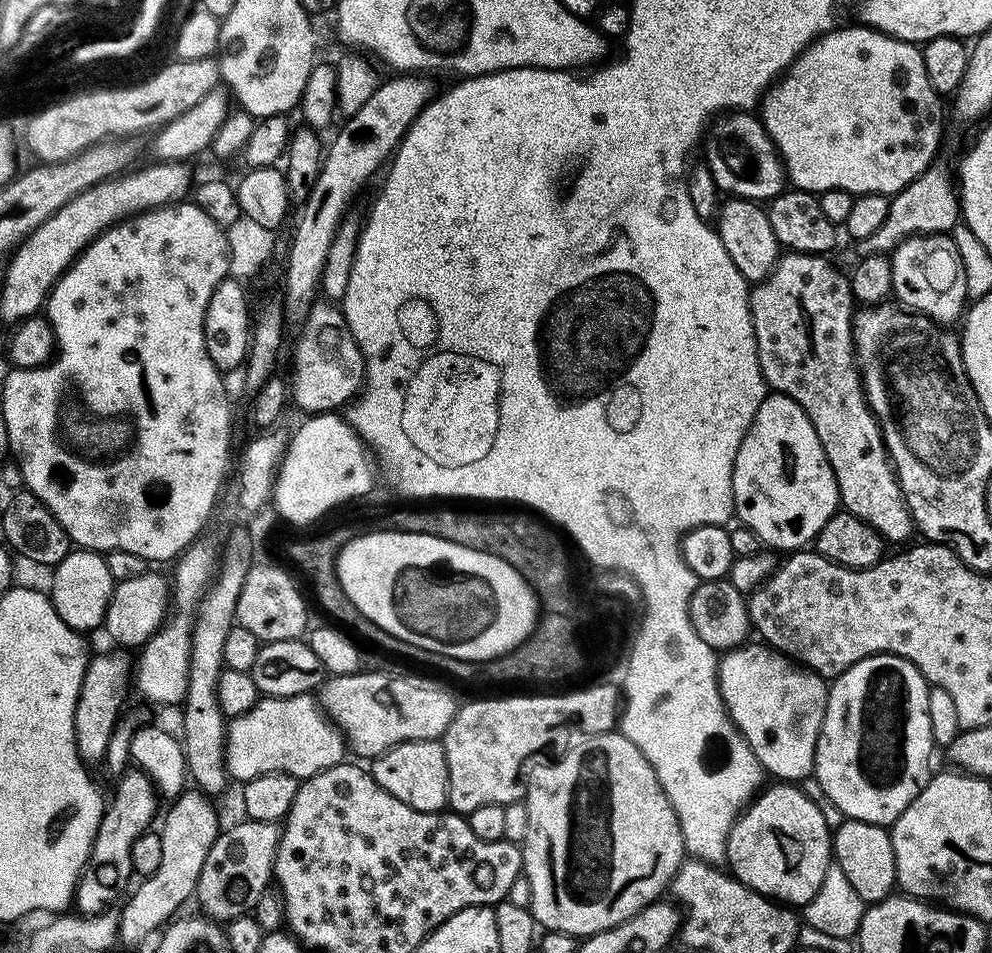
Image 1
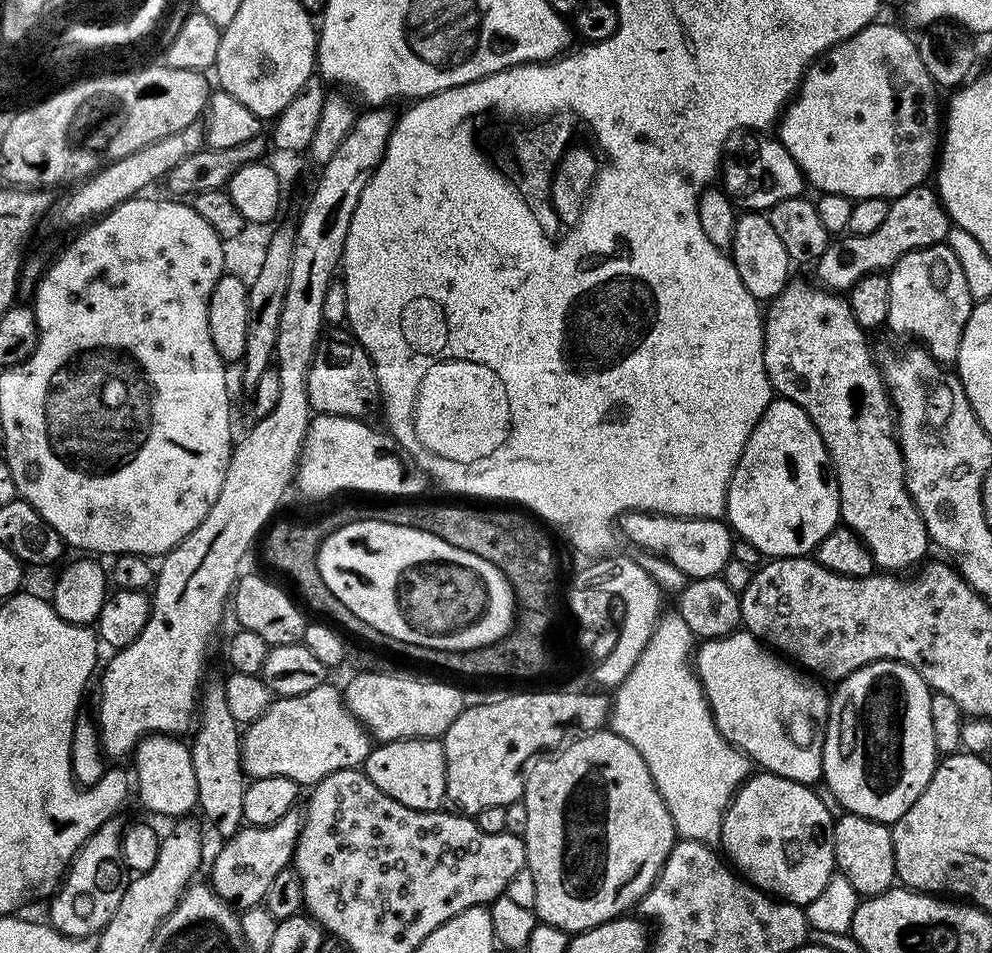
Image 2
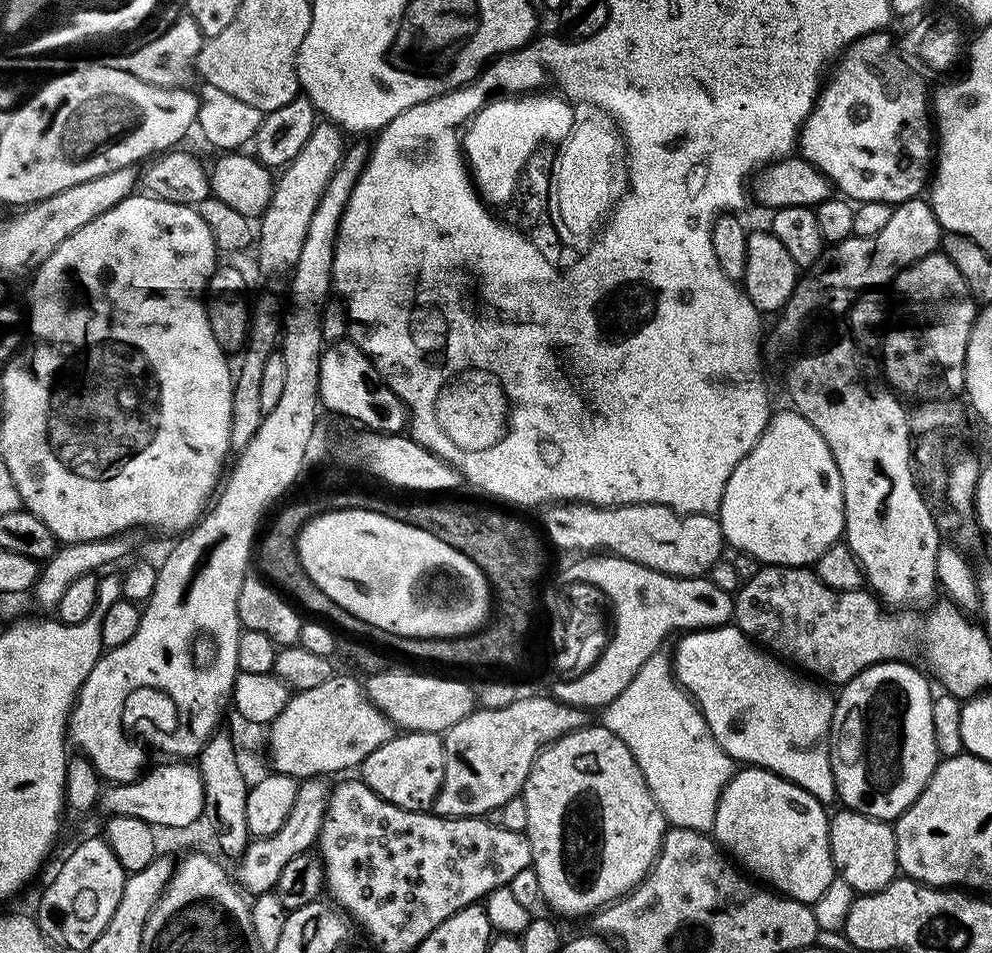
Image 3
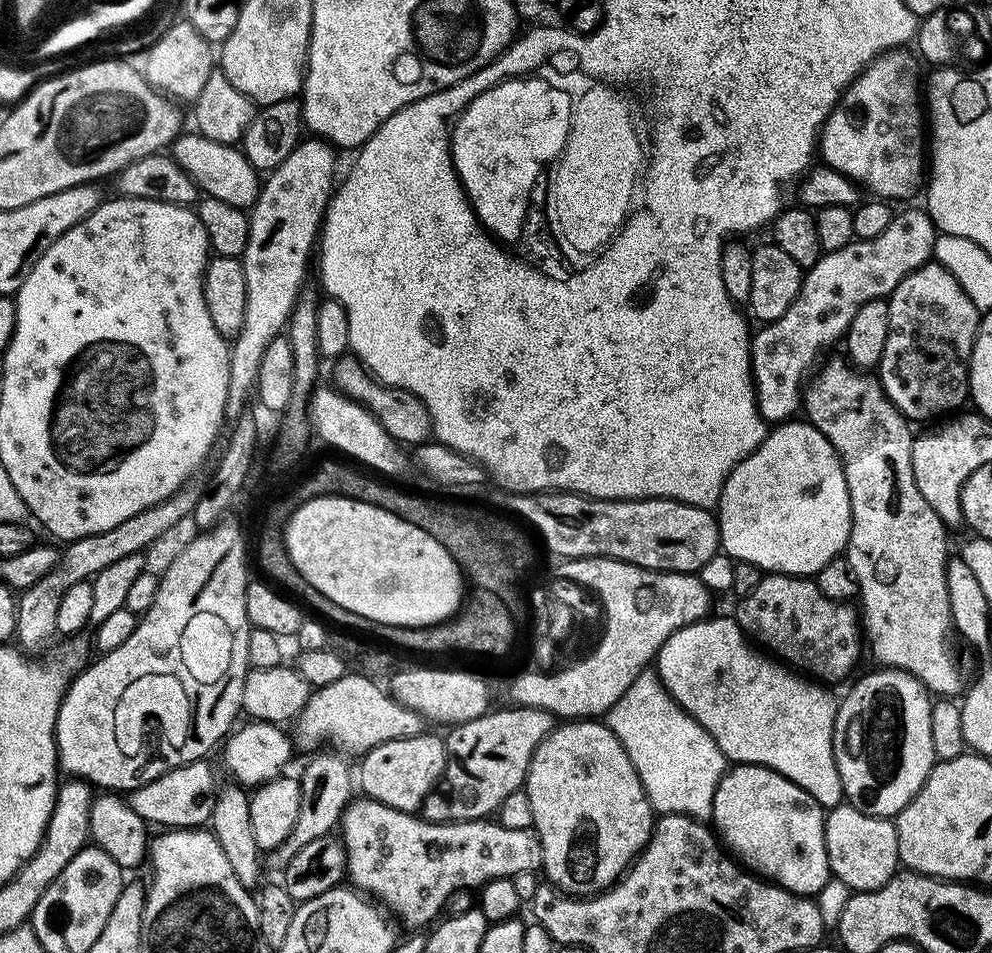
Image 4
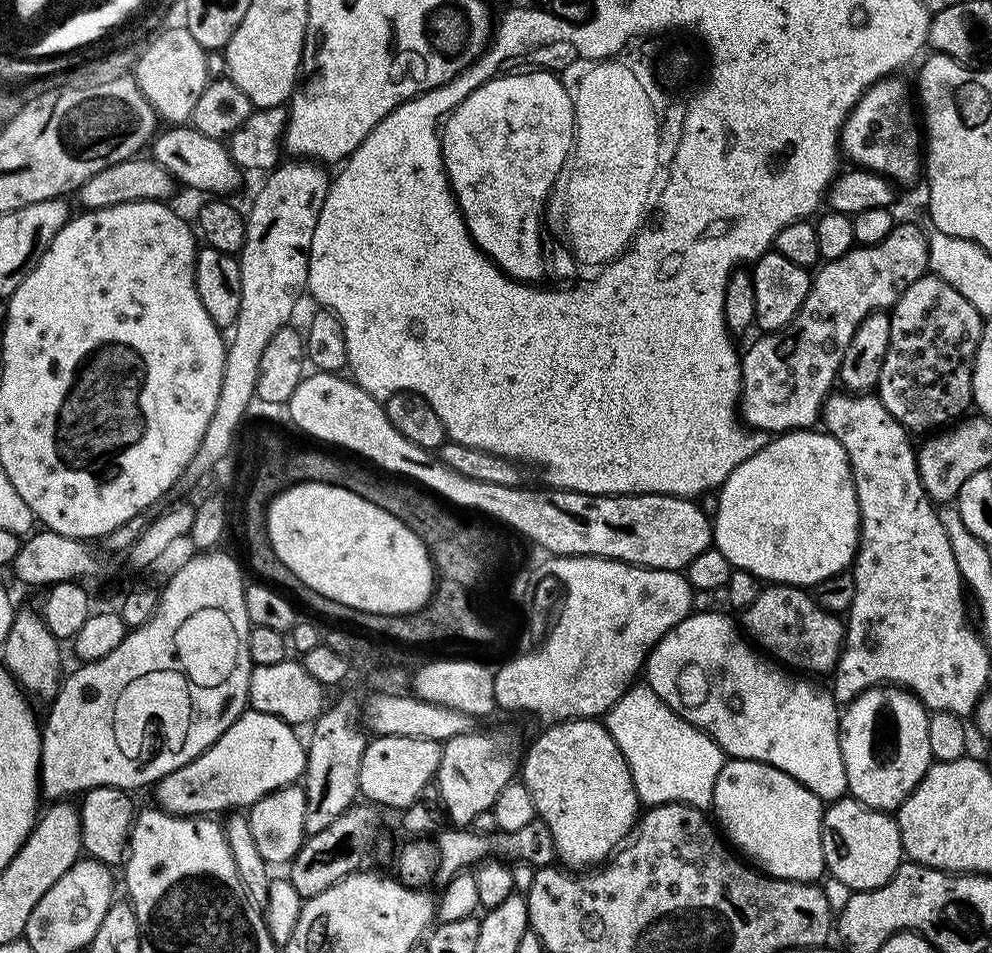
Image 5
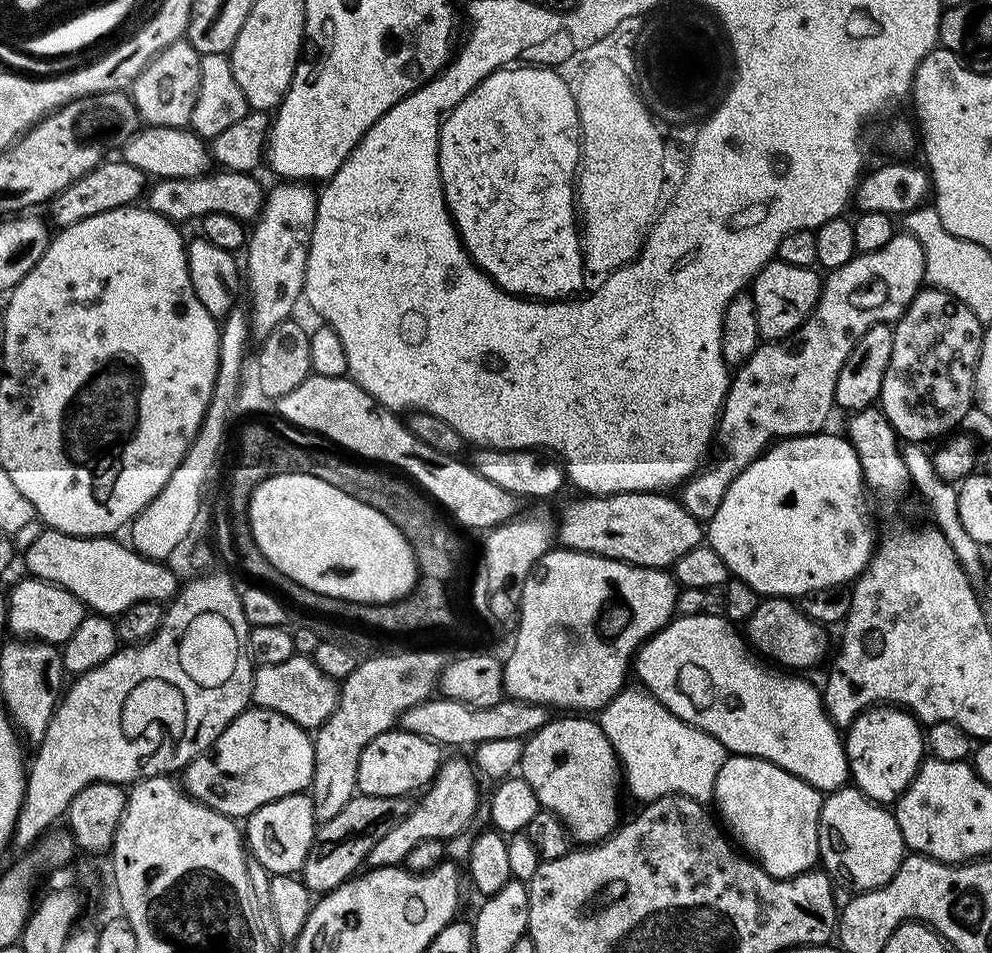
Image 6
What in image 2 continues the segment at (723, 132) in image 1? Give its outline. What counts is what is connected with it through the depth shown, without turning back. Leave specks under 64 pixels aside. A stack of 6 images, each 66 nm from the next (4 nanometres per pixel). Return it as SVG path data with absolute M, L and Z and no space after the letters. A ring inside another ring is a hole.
M752 134L747 139L744 156L729 155L722 164L722 188L734 205L750 212L767 213L778 202L786 202L786 198L805 195L804 171L790 158L779 139L771 140L768 134Z

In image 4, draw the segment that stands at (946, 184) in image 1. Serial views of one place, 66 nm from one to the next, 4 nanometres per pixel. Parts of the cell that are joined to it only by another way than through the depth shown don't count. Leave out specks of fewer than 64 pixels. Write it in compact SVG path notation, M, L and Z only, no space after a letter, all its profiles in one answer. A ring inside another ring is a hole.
M923 207L908 208L905 212L897 211L892 217L890 226L886 226L886 230L882 230L882 234L878 234L878 238L851 240L849 244L842 246L842 250L834 250L833 252L826 252L820 255L818 262L814 262L814 266L804 272L804 280L800 283L800 289L794 298L794 302L790 302L790 310L786 310L786 314L782 314L782 318L767 321L767 323L761 327L764 329L762 329L760 333L755 333L755 335L752 336L752 381L756 383L756 405L760 407L760 416L762 419L769 422L788 422L795 417L792 416L795 412L799 413L801 411L804 389L810 377L813 375L814 369L821 363L822 357L820 357L820 355L822 355L827 348L832 348L835 344L837 347L837 345L843 341L844 335L848 332L850 322L854 322L854 314L858 314L858 310L862 310L862 306L866 306L866 302L870 302L871 300L882 300L891 296L894 289L898 286L898 282L902 282L904 276L909 276L914 270L918 270L933 259L936 250L937 235L938 229L936 224Z

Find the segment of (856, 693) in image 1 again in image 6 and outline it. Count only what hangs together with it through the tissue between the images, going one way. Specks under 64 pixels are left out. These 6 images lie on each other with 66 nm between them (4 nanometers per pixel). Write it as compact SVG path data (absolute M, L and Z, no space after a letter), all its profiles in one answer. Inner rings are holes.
M877 706L860 713L846 732L850 780L862 794L885 806L900 799L926 756L926 736L911 712L899 706Z

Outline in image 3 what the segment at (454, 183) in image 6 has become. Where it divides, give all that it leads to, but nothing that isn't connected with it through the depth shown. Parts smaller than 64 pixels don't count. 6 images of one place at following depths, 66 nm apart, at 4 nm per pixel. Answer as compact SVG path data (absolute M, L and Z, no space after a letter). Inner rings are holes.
M545 90L541 96L532 96L532 100L504 100L504 104L492 102L488 112L480 111L480 120L476 120L472 132L468 132L468 152L478 189L482 190L488 204L495 206L499 200L508 200L508 192L512 192L512 184L516 184L516 172L520 172L524 156L536 148L538 141L569 134L572 127L568 125L568 108L564 108L564 99L563 95L552 96L551 91Z

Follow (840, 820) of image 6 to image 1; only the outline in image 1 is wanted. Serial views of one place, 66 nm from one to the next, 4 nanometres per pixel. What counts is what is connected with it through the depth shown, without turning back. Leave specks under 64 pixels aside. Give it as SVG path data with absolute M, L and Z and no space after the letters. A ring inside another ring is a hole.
M845 819L831 833L832 856L834 862L842 868L847 881L854 886L865 905L876 904L893 895L896 883L896 867L894 866L894 846L887 827Z

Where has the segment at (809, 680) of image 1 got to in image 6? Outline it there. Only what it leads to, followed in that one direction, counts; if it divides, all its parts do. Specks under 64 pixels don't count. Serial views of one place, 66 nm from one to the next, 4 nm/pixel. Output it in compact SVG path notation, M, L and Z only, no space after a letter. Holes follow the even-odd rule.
M723 615L682 616L673 618L662 631L645 640L636 653L634 676L644 683L641 685L662 702L662 706L682 718L682 722L710 734L729 753L768 760L804 780L821 794L845 787L850 780L846 744L824 709L821 689L803 680L800 677L803 675L785 674L757 658L747 639L736 633L737 625Z

